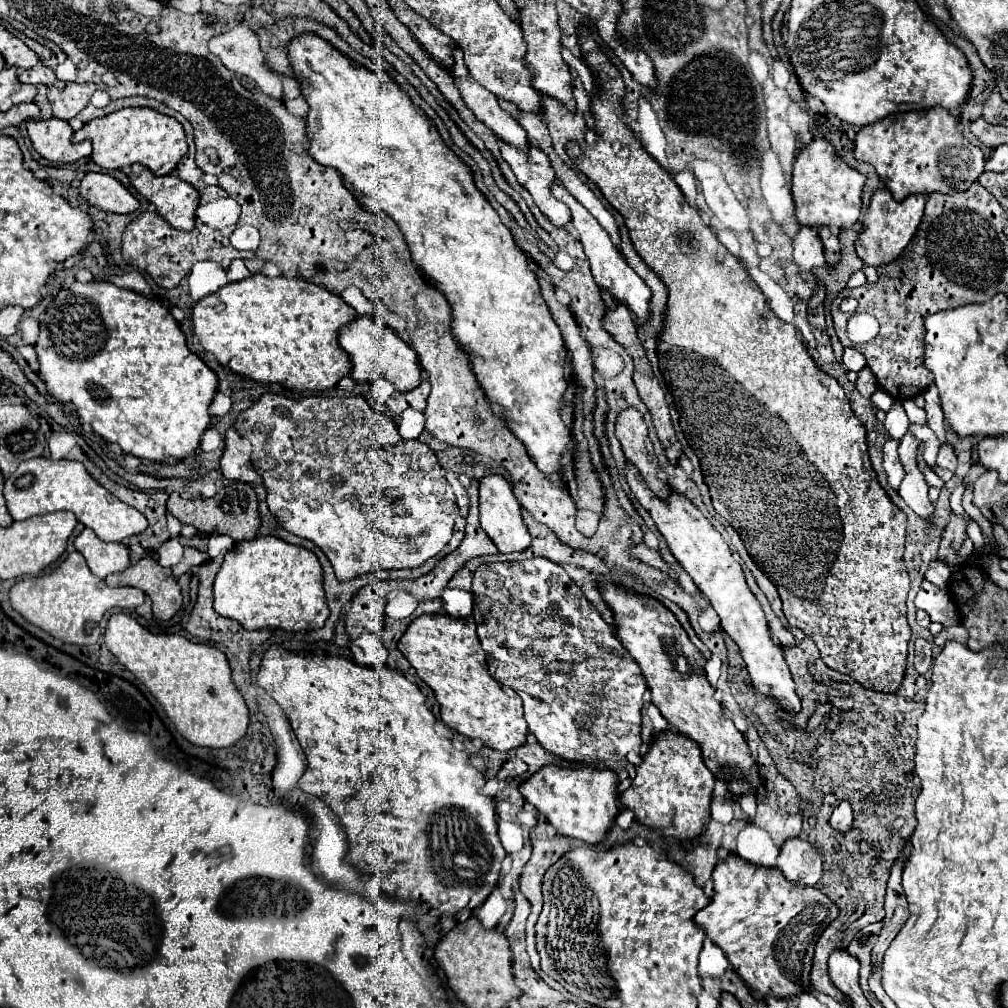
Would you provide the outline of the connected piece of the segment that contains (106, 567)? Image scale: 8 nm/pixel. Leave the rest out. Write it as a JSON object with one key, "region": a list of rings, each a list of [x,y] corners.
{"region":[[[87,527],[75,539],[75,547],[85,557],[93,575],[99,579],[105,579],[107,575],[125,571],[129,567],[129,551],[123,543],[105,543]]]}

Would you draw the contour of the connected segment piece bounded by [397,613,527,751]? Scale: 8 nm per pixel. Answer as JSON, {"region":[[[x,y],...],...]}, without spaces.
{"region":[[[443,613],[421,615],[407,627],[397,647],[415,667],[417,677],[433,689],[441,705],[441,721],[447,727],[469,739],[479,739],[495,751],[511,751],[525,743],[527,723],[523,721],[519,695],[489,675],[473,617],[453,619]]]}

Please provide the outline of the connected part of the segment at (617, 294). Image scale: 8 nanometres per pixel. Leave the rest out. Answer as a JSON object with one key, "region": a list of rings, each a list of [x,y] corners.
{"region":[[[555,185],[553,189],[553,195],[563,201],[569,209],[571,209],[571,215],[573,215],[573,227],[577,229],[579,233],[579,241],[585,249],[585,255],[591,263],[591,273],[593,273],[593,279],[595,283],[599,285],[599,289],[605,289],[613,301],[625,305],[641,323],[647,323],[649,321],[649,315],[651,315],[651,309],[649,309],[649,301],[651,301],[651,289],[645,285],[645,281],[627,265],[627,261],[623,259],[623,255],[611,245],[611,239],[607,237],[607,233],[603,233],[603,227],[595,221],[595,217],[591,217],[591,213],[587,213],[587,209],[583,209],[583,205],[579,205],[575,201],[575,197],[571,197],[567,193],[567,189],[563,189],[563,185]]]}

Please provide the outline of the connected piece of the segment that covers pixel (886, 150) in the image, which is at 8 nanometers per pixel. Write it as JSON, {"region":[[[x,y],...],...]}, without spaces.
{"region":[[[933,107],[927,111],[895,113],[891,117],[885,117],[883,121],[877,121],[875,125],[863,127],[855,137],[855,157],[875,167],[877,175],[881,177],[885,187],[891,191],[895,201],[903,201],[905,197],[915,195],[915,193],[931,195],[931,193],[965,191],[985,171],[983,151],[963,137],[963,133],[957,129],[957,119],[943,107]]]}

